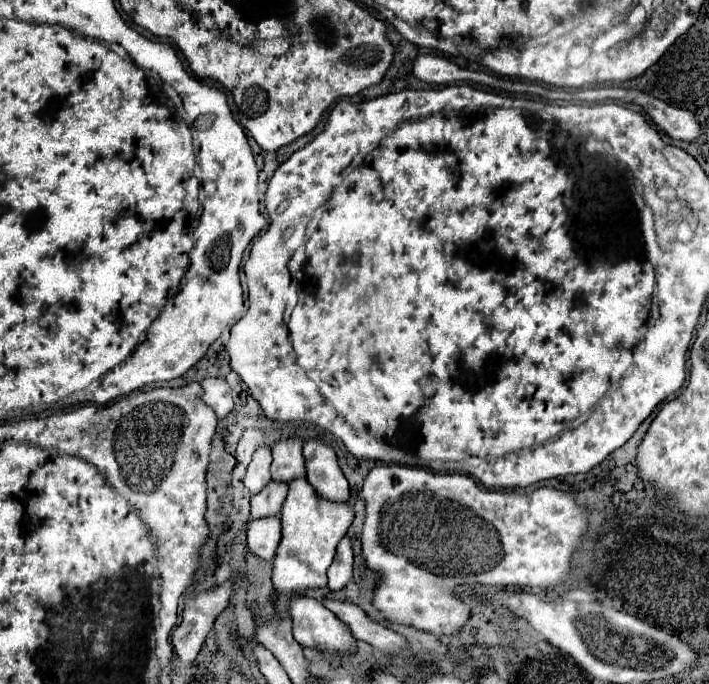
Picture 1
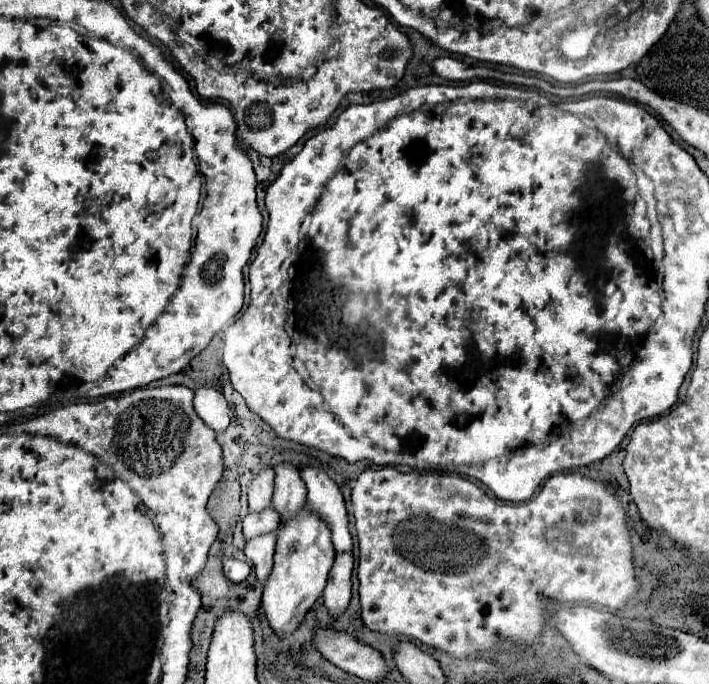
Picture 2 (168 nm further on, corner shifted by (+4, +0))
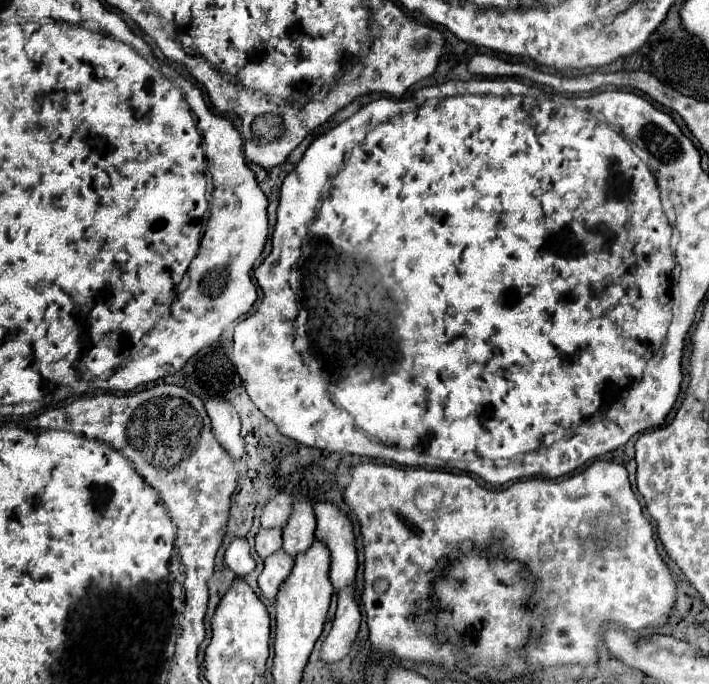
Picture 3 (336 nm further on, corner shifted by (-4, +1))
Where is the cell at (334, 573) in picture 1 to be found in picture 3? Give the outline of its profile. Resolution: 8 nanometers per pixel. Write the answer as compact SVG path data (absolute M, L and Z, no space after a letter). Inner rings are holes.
M349 584L337 592L339 604L337 604L335 620L333 620L331 632L323 640L323 650L321 650L321 658L325 662L339 662L349 652L357 636L357 630L361 624L361 612L359 612L355 594L357 594L355 584Z

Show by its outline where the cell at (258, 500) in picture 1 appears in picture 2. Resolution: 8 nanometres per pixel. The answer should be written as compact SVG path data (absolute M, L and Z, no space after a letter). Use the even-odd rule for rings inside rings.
M273 507L261 513L247 513L247 517L243 519L245 541L257 535L263 535L263 533L273 533L277 527L279 527L279 513Z

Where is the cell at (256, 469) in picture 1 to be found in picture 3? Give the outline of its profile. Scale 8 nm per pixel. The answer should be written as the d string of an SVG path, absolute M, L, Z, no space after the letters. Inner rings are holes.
M279 492L273 496L261 512L261 526L263 528L283 528L287 524L287 516L291 514L291 500L293 496L289 492Z

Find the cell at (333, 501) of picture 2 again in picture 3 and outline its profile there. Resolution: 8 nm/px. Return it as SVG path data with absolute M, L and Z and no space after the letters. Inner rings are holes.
M325 498L315 500L315 516L317 516L317 532L315 536L325 542L331 550L331 570L329 578L335 590L345 588L355 580L357 572L357 548L355 534L349 516L337 508L333 502Z

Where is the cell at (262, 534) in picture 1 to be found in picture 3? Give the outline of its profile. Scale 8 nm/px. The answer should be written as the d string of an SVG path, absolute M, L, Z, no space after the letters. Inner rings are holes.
M277 550L265 558L265 568L259 576L259 588L269 600L275 598L279 586L289 576L291 568L293 568L293 558L283 550Z

